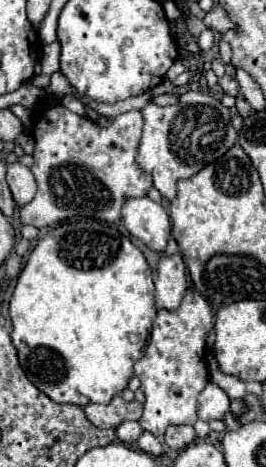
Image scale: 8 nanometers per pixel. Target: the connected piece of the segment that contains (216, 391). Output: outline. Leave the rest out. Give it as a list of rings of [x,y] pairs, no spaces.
[[[208,383],[204,391],[198,395],[198,417],[206,423],[212,419],[224,419],[228,407],[230,407],[228,395],[214,383]]]

